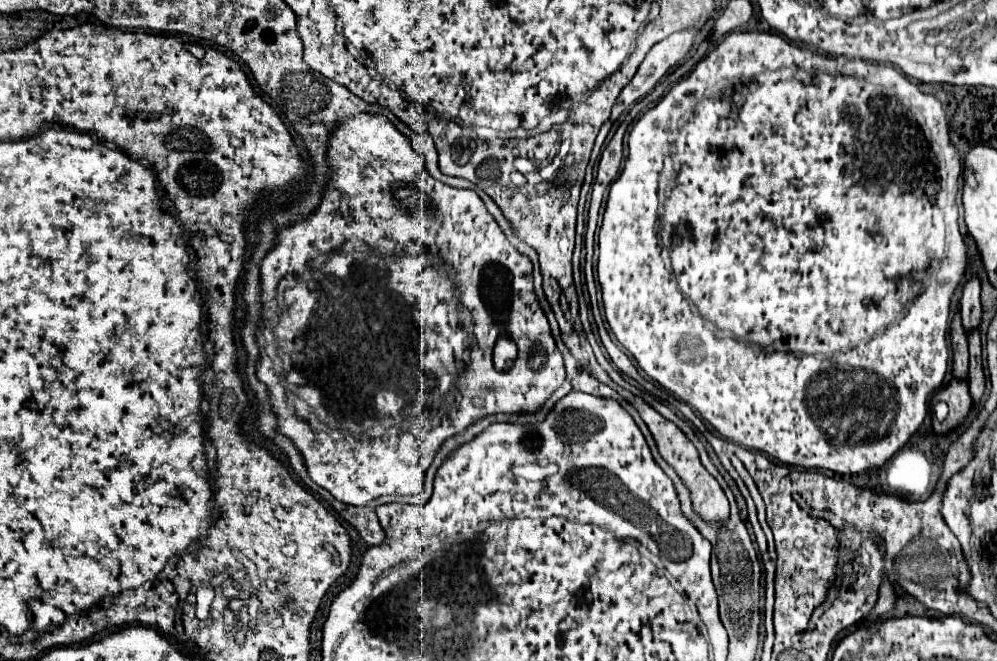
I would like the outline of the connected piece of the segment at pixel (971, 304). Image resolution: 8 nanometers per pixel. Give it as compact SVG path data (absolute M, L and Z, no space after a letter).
M973 277L967 281L963 287L963 297L961 297L961 321L963 329L971 333L971 329L977 329L981 325L981 301L979 301L979 279Z

